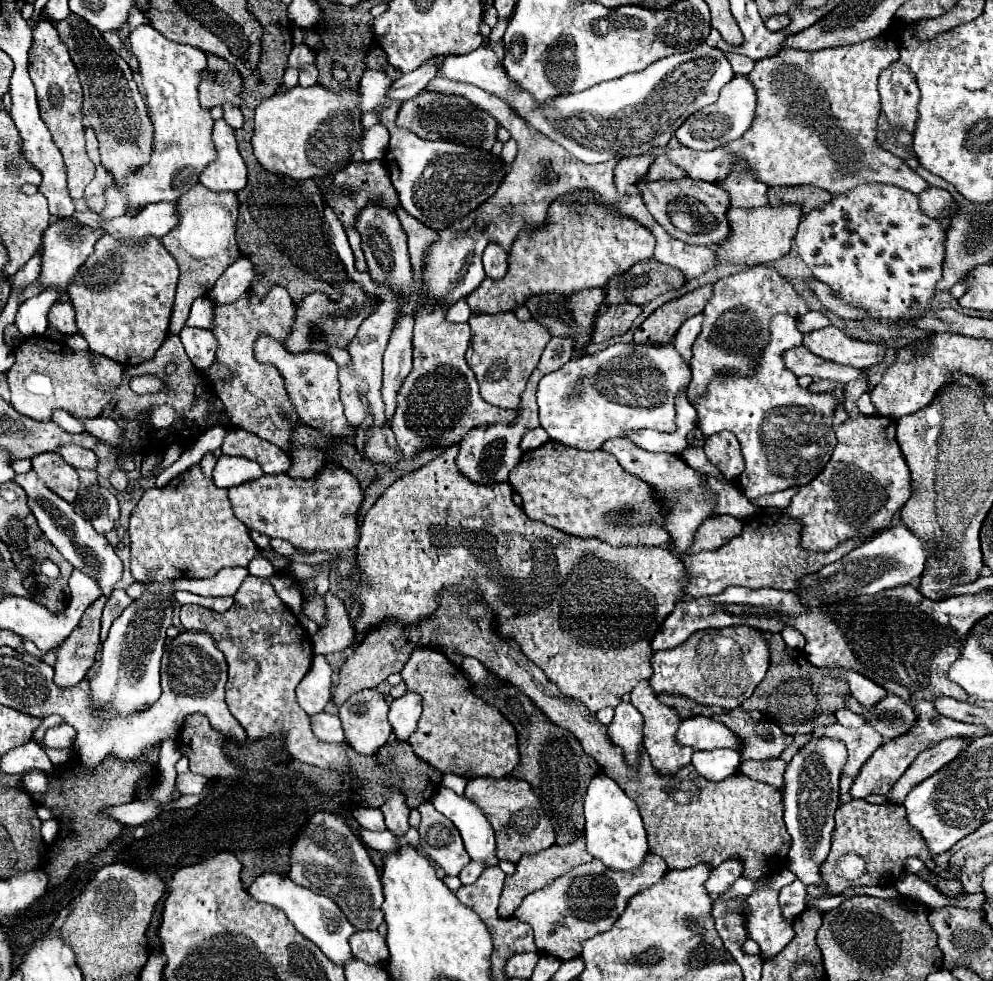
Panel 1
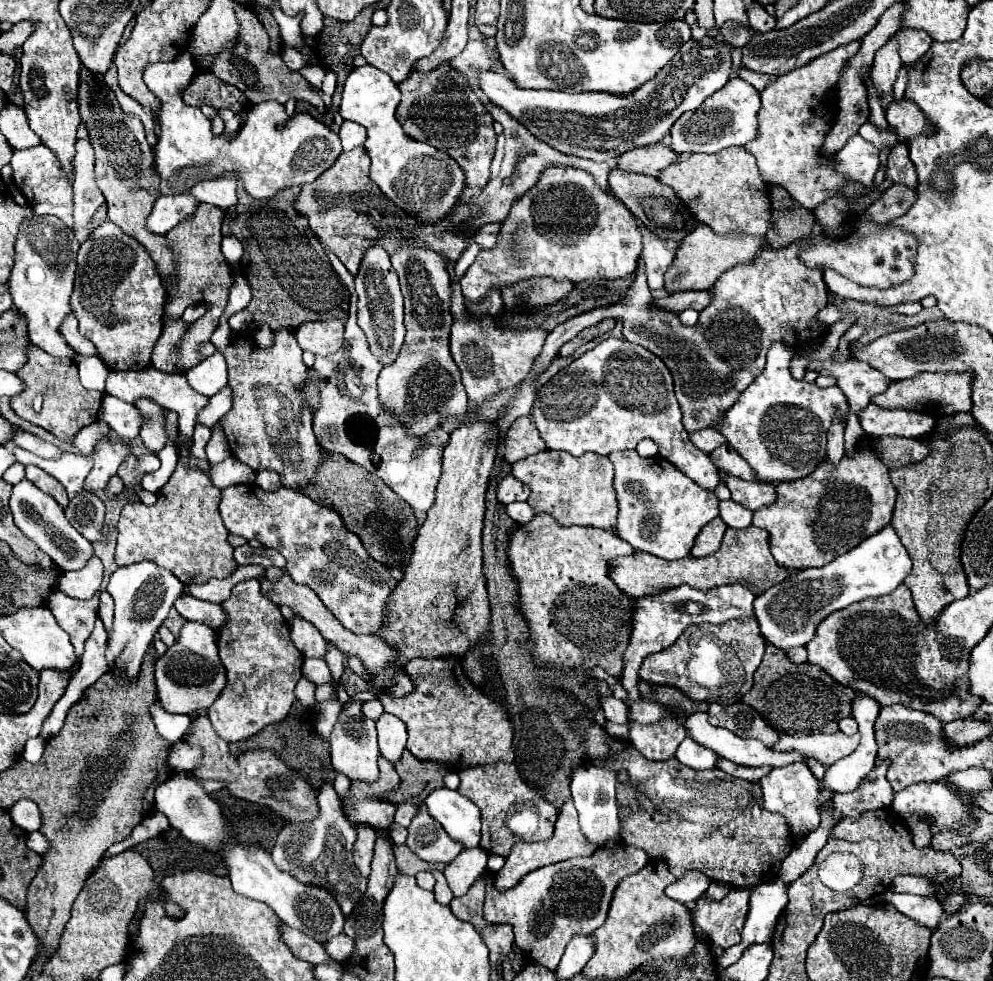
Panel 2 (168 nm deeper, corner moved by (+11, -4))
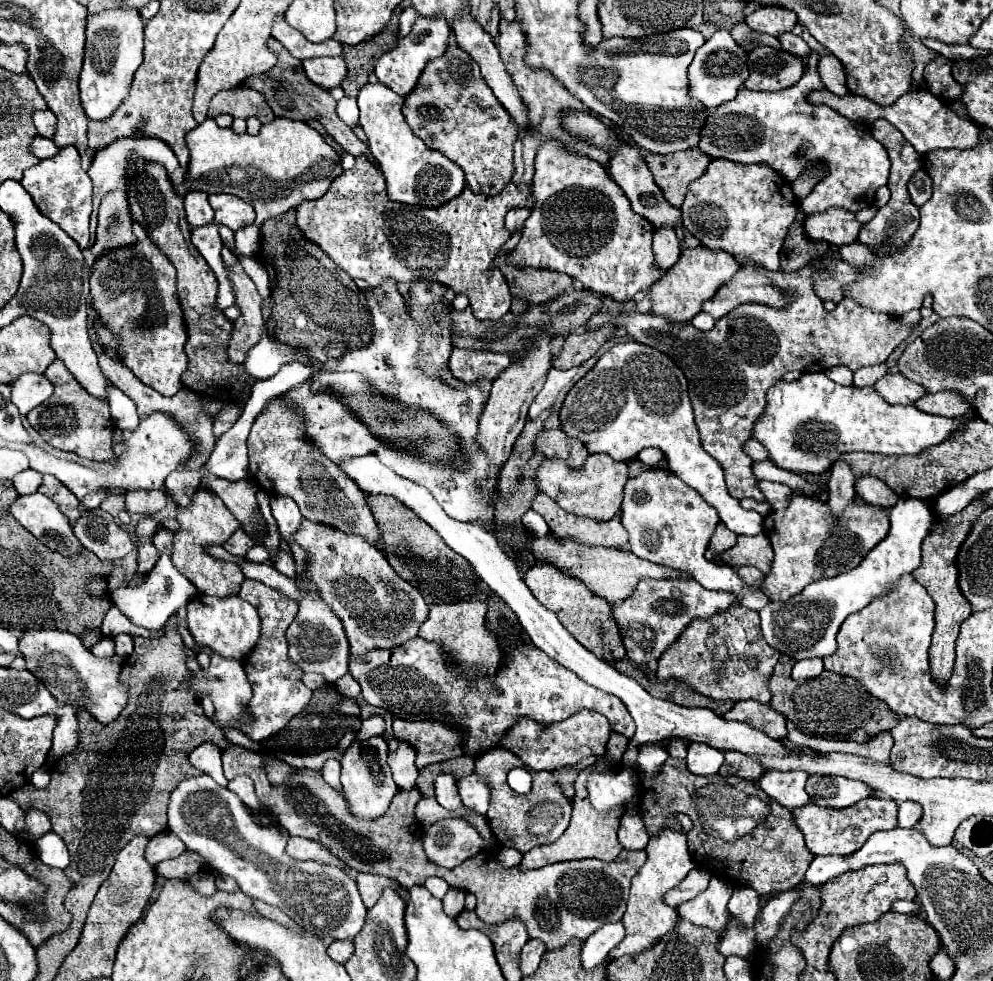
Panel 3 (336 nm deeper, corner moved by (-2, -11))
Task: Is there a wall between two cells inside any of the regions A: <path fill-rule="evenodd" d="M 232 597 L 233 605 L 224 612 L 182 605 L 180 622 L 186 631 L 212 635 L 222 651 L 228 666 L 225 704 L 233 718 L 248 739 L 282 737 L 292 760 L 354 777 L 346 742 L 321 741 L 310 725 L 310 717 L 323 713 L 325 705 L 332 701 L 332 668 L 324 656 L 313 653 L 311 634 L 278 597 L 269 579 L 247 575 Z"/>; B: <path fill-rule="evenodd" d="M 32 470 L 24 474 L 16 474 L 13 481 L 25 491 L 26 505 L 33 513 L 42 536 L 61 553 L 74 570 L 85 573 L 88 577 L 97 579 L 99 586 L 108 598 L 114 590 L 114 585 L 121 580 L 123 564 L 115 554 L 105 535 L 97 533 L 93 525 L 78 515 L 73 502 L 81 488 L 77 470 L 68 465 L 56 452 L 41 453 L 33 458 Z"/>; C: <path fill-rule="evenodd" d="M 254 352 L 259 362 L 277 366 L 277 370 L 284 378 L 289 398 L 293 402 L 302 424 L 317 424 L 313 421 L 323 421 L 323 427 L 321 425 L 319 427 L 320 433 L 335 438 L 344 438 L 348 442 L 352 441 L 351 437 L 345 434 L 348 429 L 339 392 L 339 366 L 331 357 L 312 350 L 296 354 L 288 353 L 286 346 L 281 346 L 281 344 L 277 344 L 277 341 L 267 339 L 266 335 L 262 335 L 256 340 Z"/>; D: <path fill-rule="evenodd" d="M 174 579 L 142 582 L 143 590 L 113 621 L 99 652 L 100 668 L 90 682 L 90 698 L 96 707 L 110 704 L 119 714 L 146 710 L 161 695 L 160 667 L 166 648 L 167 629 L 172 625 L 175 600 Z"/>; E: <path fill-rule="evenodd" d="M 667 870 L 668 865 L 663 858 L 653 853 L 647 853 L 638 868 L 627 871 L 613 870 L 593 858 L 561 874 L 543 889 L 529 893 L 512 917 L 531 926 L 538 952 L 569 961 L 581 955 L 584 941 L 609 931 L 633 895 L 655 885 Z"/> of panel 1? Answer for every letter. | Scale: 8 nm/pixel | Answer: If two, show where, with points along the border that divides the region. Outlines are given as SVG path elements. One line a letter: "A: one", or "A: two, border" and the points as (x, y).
A: two, border (315, 655), (309, 670), (295, 687), (297, 703), (309, 717)
B: two, border (32, 470), (58, 496), (61, 496), (71, 504)
C: one
D: one
E: one

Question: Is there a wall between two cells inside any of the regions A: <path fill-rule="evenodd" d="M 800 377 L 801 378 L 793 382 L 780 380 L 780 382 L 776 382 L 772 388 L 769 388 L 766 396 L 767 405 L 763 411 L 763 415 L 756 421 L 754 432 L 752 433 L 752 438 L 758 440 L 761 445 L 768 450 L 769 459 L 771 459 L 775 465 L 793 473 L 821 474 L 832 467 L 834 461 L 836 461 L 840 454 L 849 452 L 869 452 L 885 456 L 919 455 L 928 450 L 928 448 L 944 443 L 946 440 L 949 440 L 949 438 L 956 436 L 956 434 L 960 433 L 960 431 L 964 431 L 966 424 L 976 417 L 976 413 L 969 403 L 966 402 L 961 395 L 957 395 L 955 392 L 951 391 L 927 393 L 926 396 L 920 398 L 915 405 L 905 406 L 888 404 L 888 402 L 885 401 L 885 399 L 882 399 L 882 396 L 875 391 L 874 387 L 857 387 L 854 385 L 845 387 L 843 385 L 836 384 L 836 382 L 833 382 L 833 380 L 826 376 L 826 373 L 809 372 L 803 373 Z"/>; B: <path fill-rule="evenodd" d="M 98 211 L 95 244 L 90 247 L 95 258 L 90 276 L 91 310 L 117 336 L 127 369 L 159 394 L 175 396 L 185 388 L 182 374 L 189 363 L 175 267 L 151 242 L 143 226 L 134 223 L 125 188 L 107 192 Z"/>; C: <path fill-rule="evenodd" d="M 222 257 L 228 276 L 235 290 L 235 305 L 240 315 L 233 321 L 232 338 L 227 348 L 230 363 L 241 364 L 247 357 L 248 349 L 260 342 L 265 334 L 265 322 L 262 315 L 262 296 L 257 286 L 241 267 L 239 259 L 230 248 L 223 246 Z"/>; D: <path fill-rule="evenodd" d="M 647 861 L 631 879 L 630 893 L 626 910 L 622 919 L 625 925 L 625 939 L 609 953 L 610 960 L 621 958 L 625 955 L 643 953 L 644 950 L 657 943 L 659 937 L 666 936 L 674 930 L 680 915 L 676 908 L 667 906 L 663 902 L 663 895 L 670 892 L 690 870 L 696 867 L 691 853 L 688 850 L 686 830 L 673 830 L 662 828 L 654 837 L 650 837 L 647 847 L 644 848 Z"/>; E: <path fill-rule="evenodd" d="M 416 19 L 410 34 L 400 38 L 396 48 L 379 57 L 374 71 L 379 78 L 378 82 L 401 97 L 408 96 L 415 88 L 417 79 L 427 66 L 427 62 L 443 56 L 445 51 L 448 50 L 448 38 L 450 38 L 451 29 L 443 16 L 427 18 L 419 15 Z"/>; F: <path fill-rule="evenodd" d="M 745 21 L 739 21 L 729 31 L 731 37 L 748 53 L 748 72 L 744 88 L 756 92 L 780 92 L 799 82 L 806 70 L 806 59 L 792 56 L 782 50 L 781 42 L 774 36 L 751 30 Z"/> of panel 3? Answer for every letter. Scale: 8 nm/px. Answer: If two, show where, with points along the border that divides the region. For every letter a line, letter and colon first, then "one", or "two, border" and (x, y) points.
A: two, border (913, 405), (927, 413), (952, 417), (967, 415), (971, 419)
B: two, border (133, 222), (131, 228), (135, 236), (135, 242), (130, 245), (111, 248), (96, 261)
C: one
D: one
E: one
F: two, border (781, 49), (761, 44), (747, 52)

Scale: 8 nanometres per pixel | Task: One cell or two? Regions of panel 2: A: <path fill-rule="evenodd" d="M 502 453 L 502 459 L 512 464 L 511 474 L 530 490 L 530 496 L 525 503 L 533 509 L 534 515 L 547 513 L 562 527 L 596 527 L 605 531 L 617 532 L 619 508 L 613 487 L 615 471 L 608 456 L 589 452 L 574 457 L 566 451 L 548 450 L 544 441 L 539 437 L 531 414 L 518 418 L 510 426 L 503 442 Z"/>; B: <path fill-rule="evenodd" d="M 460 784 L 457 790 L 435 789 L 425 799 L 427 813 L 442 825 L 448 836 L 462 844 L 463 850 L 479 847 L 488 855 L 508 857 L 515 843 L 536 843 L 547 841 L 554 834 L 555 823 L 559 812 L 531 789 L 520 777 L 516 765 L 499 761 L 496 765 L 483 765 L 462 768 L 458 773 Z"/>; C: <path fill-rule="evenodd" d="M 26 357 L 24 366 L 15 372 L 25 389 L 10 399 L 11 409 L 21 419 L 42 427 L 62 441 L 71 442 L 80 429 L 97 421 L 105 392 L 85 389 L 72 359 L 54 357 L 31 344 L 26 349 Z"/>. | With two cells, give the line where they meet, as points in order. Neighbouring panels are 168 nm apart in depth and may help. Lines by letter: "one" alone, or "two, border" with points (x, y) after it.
A: two, border (546, 448), (518, 459), (512, 464)
B: two, border (456, 790), (464, 794), (480, 811), (479, 845)
C: one

